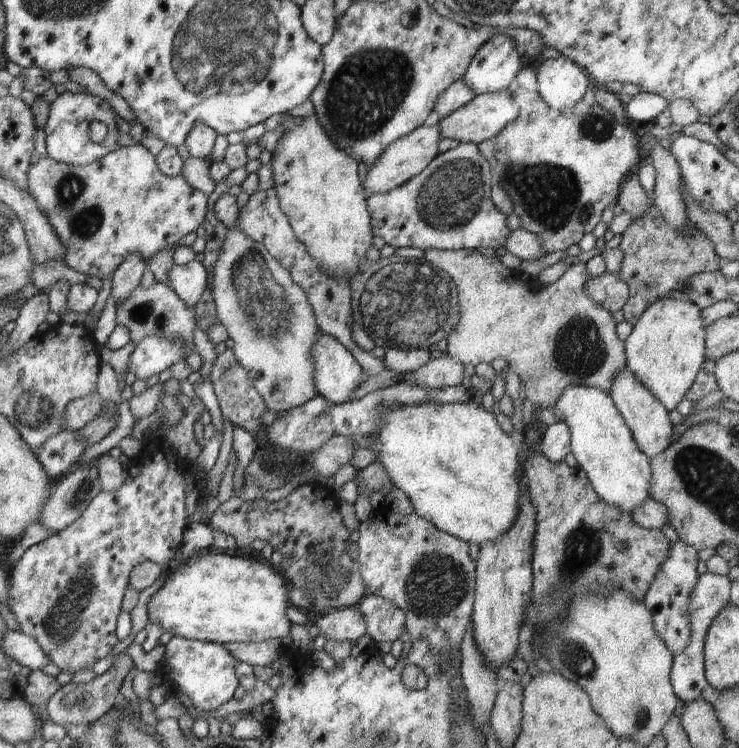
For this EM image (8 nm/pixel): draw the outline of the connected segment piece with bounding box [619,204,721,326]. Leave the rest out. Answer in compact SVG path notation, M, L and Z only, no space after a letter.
M649 206L644 216L634 219L622 233L619 245L624 253L620 274L629 286L629 297L622 308L624 320L632 326L639 316L659 298L669 296L671 290L683 290L686 279L696 273L720 270L720 257L711 240L698 227L690 225L683 231L674 228L662 216L659 208Z

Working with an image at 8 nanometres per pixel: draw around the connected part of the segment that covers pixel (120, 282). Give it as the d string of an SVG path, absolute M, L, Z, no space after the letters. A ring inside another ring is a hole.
M132 253L113 272L111 292L116 298L116 304L125 299L140 284L144 268L146 268L146 262L143 258Z

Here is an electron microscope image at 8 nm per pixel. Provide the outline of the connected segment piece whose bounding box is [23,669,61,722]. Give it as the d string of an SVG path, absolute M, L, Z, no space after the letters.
M41 669L30 671L23 699L31 705L38 706L38 713L42 722L49 719L46 704L60 687L61 685L54 676L44 674Z

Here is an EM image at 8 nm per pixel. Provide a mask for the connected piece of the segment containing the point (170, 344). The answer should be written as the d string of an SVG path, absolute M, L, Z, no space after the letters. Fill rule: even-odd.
M154 335L144 337L130 355L127 370L138 380L146 381L182 360L184 347L181 339L161 339Z

